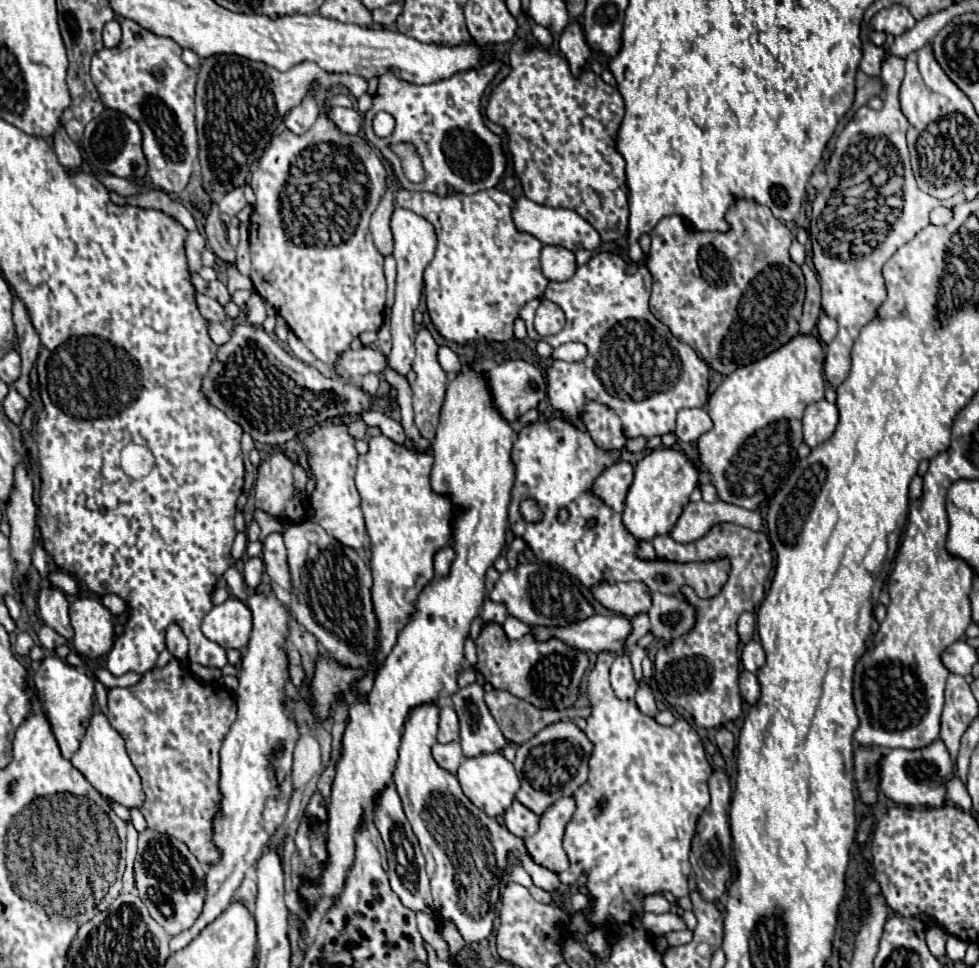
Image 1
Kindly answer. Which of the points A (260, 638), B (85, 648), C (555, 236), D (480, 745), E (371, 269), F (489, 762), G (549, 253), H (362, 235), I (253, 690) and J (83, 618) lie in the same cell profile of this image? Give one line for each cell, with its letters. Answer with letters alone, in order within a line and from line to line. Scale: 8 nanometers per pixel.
A I
B J
C
D
E H
F
G

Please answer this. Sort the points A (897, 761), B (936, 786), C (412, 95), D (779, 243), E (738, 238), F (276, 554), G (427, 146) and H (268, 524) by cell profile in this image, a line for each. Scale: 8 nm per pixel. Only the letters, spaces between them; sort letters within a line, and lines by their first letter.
A B
C G
D E
F
H

